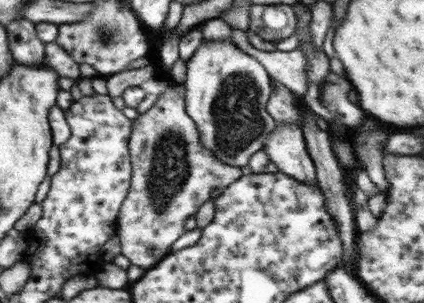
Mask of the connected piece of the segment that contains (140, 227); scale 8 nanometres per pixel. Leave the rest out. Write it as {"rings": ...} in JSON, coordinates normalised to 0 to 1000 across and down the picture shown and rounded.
{"rings":[[[401,264],[368,350],[316,393],[309,502],[318,581],[283,710],[281,779],[290,842],[342,898],[408,835],[406,815],[441,766],[439,729],[453,710],[465,710],[481,673],[575,581],[566,548],[519,531],[481,479],[479,429],[443,373],[439,343],[429,294]]]}

